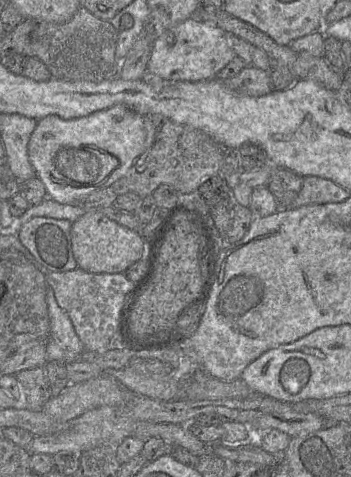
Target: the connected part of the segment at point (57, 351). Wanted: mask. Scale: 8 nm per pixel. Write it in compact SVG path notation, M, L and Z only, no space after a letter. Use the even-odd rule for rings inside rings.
M48 286L47 304L50 320L50 335L46 341L47 361L68 364L78 360L85 351L66 311L58 304L54 290Z

